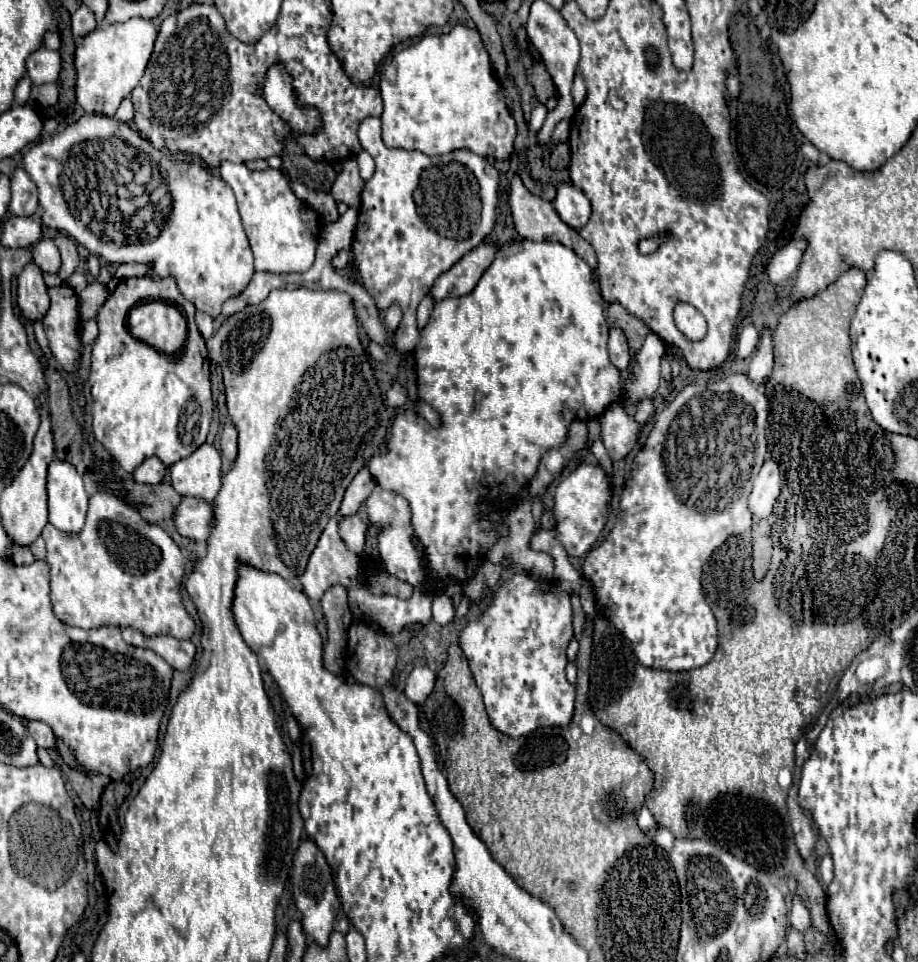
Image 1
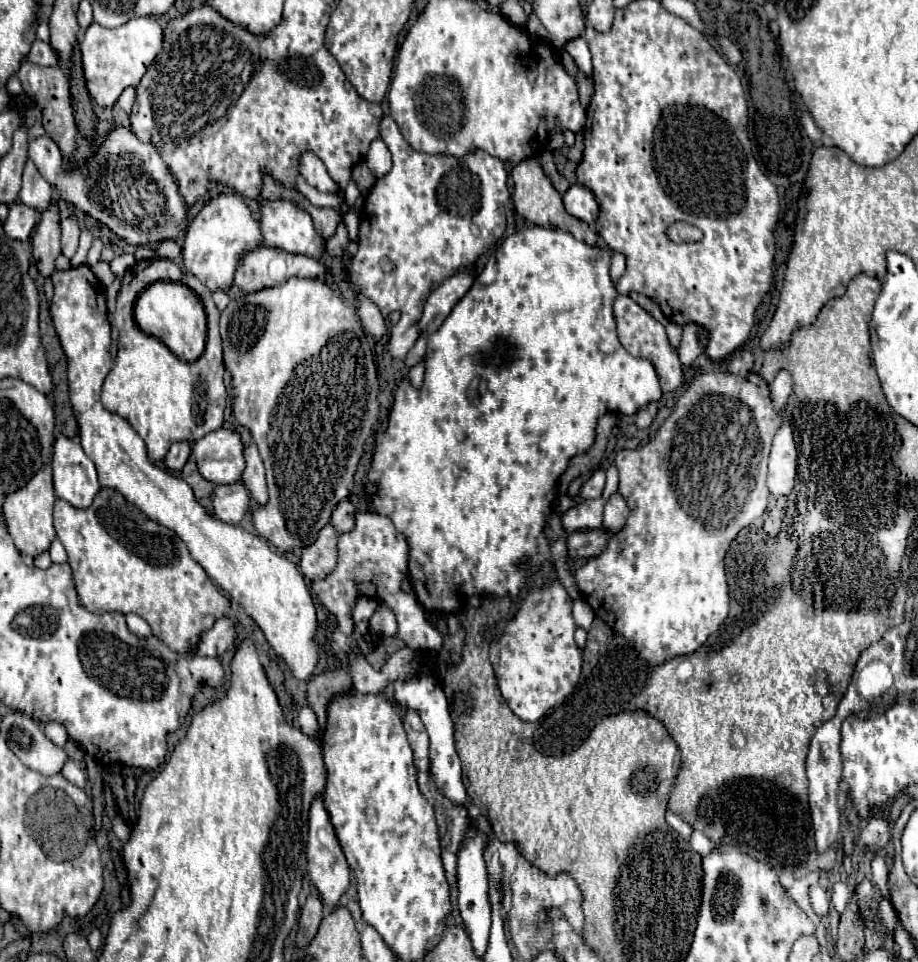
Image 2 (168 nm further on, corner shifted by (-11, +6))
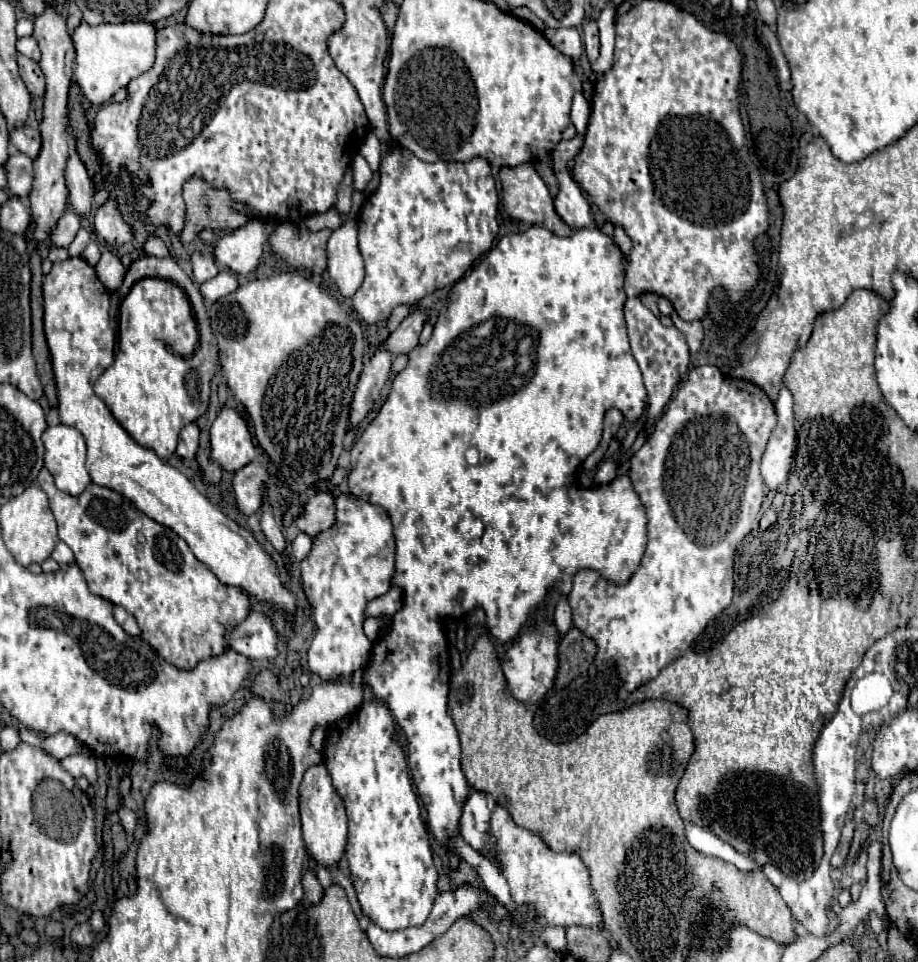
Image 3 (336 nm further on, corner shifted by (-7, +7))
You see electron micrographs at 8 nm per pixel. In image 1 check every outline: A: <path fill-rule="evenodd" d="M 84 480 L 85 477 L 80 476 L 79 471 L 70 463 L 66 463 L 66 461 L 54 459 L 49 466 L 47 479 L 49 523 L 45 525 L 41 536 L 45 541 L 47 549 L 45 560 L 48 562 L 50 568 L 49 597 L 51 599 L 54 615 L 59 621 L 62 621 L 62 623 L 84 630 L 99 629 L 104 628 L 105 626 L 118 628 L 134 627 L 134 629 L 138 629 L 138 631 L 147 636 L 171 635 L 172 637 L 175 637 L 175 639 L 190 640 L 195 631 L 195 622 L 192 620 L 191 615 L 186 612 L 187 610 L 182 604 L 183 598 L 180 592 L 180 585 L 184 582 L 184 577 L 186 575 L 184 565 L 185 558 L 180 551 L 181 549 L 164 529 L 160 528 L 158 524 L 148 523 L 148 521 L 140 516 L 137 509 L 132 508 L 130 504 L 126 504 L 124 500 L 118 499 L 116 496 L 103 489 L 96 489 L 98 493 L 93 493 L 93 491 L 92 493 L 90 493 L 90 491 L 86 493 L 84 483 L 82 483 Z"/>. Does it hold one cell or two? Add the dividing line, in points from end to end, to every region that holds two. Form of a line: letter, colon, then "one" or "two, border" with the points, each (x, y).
A: two, border (90, 493), (84, 525), (79, 532), (68, 534), (49, 523)

